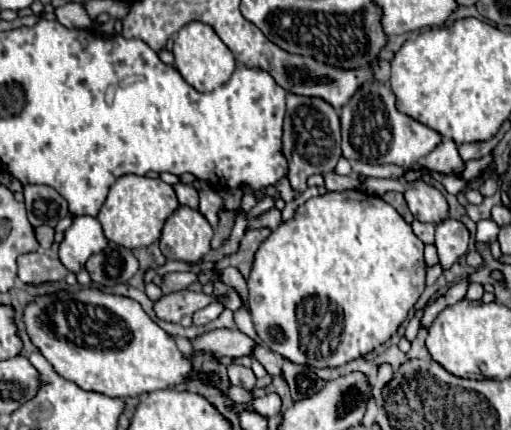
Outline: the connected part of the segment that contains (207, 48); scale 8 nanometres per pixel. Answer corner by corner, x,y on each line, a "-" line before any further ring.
191,21
175,33
175,43
173,43
173,55
175,55
175,67
183,75
183,79
195,87
197,91
209,93
217,89
219,85
227,83
237,67
237,61
233,53
227,49
227,45
217,37
211,25
205,25
201,21

